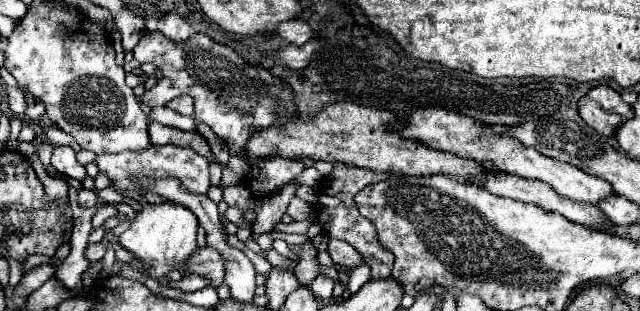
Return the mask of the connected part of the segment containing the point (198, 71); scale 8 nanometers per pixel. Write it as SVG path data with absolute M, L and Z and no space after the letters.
M145 31L133 49L133 57L141 63L153 63L163 75L155 87L143 93L143 103L163 107L183 93L191 95L195 101L193 119L209 125L217 137L225 139L231 155L247 157L245 145L253 133L265 127L279 127L299 117L297 103L287 83L271 75L265 67L249 65L231 47L215 43L203 33L193 33L187 41L175 43L159 35L159 31Z

